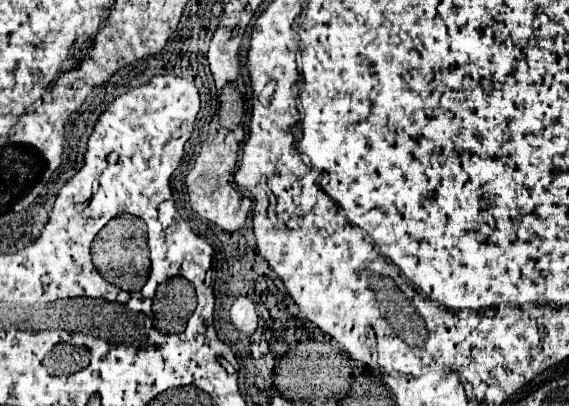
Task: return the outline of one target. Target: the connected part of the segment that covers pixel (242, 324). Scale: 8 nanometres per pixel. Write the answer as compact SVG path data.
M237 297L235 303L231 305L231 323L243 333L243 335L253 335L259 323L255 303L249 297Z

